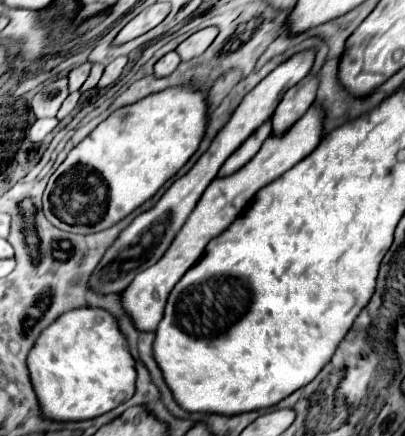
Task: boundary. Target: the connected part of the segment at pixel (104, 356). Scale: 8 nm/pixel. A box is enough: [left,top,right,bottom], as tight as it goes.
[28,308,136,420]

